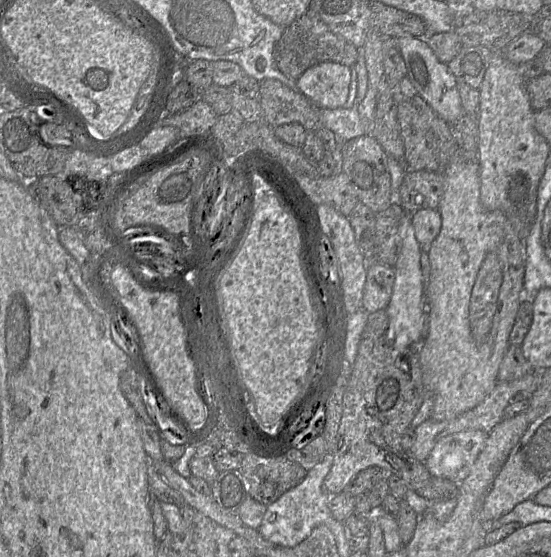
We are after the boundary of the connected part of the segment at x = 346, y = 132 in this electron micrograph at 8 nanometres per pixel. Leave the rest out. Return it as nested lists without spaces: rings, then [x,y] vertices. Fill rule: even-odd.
[[[354,66],[350,68],[351,83],[344,106],[337,109],[319,109],[319,127],[331,130],[343,142],[366,134],[359,117],[358,106],[355,106],[358,92],[357,73]]]

